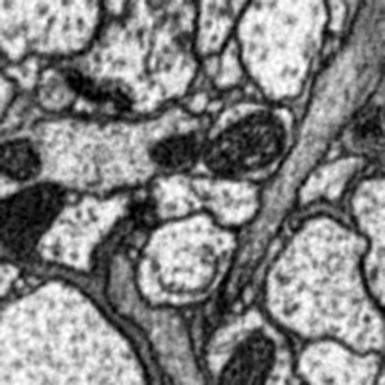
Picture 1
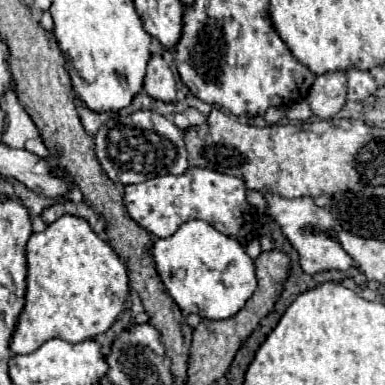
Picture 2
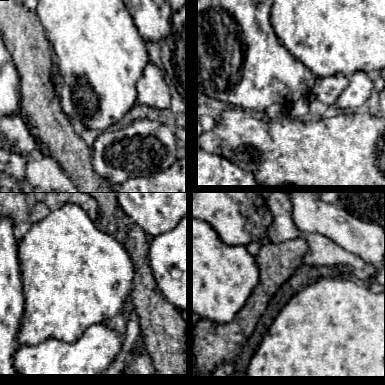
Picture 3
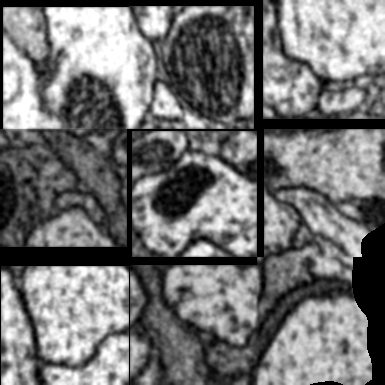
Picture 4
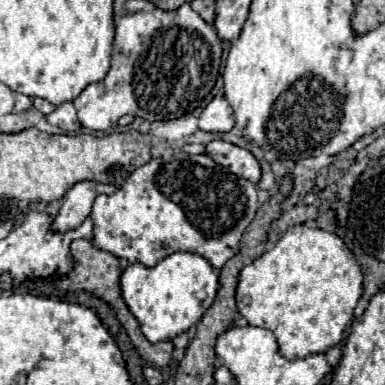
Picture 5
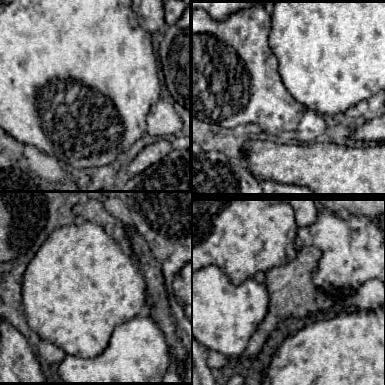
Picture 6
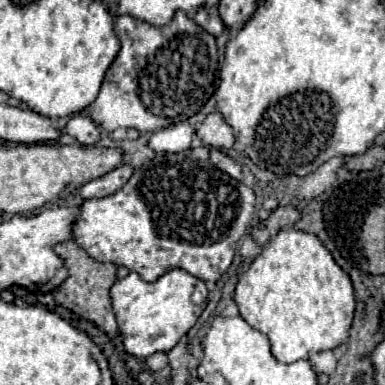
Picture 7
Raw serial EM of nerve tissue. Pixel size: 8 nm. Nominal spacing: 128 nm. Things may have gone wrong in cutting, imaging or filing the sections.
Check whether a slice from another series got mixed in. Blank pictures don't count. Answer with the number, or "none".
none

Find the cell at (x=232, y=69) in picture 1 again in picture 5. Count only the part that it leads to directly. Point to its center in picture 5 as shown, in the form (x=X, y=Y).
(x=217, y=117)

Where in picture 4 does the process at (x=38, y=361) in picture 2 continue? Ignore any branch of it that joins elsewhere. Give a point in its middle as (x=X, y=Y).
(x=122, y=356)

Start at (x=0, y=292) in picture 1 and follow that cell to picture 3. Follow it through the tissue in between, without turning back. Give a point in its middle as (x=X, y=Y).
(x=369, y=240)

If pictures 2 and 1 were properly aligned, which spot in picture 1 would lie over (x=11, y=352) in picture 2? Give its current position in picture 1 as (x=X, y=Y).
(x=373, y=352)

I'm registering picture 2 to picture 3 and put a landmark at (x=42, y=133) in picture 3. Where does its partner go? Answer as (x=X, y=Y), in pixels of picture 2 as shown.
(x=50, y=134)

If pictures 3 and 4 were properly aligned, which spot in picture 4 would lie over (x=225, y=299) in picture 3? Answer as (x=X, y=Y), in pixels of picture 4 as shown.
(x=235, y=315)

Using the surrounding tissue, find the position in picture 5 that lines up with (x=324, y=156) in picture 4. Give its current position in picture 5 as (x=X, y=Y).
(x=65, y=155)

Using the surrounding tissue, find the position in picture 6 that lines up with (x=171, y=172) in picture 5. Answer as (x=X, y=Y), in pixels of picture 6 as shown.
(x=208, y=173)

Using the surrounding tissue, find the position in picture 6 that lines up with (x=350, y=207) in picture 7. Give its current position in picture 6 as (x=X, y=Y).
(x=32, y=203)

